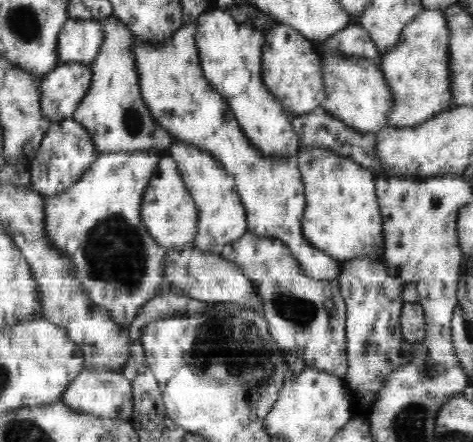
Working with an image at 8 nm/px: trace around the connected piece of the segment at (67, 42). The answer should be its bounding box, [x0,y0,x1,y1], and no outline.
[56,19,104,65]

